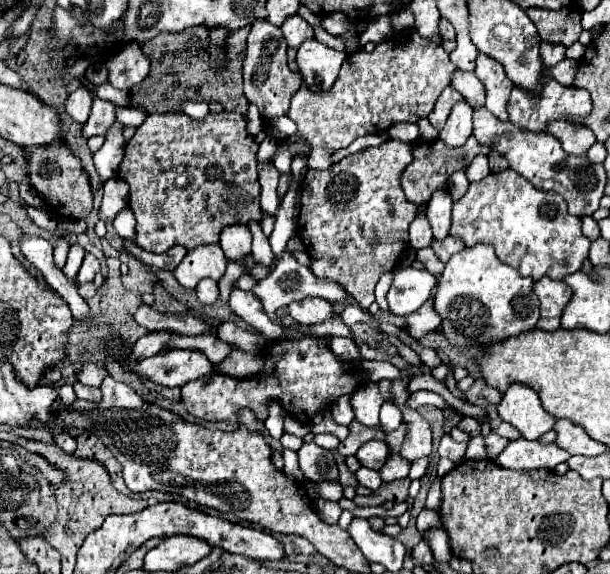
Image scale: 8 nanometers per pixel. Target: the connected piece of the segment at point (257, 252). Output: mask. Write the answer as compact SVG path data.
M250 222L248 224L252 236L254 236L254 242L252 242L252 258L256 264L262 264L262 266L272 266L274 262L274 252L268 244L268 238L264 236L262 228L258 222Z

